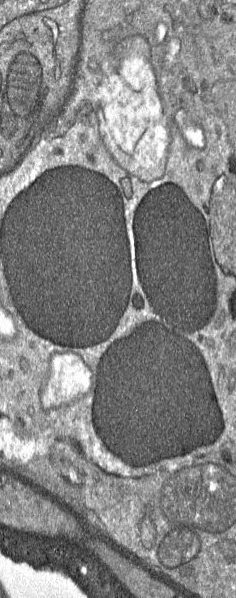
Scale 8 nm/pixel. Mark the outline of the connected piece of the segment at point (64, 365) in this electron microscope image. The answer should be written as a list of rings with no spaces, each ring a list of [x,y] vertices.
[[[54,354],[41,392],[42,406],[50,410],[71,403],[84,395],[90,386],[91,373],[78,355]]]

